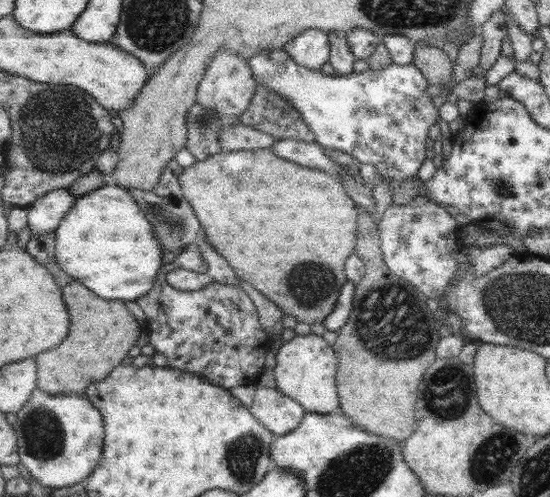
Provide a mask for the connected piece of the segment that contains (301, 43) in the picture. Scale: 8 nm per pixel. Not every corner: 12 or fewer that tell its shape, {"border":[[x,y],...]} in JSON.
{"border":[[308,29],[283,48],[302,66],[331,60],[327,31]]}

